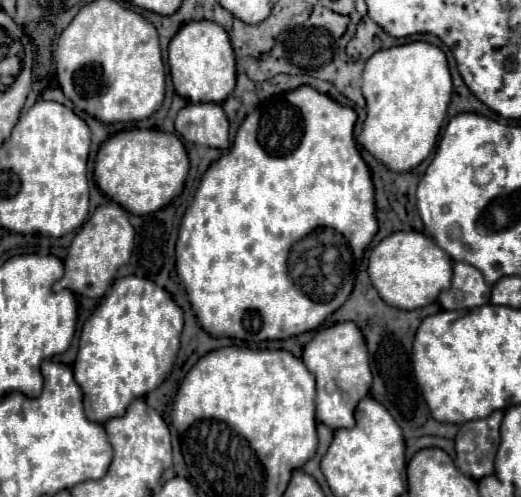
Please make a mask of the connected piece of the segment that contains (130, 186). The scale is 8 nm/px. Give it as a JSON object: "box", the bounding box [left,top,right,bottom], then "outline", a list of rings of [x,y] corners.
{"box":[94,129,188,215],"outline":[[[160,129],[120,131],[102,143],[96,155],[94,175],[98,187],[128,213],[148,215],[166,207],[184,189],[188,175],[188,155],[182,141]]]}

